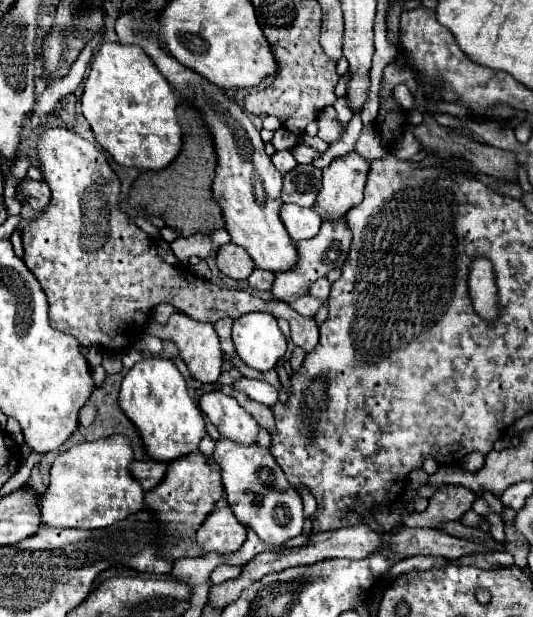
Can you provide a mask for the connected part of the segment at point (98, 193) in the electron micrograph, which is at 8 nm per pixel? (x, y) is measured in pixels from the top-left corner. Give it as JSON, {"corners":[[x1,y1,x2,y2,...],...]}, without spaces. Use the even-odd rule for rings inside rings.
{"corners":[[45,128,39,136,39,162,45,182,51,188,51,204,23,230,23,260,27,268,39,280,43,292,49,300,49,320,51,326,59,332,71,334,79,340,83,348,99,348,107,352,123,352,135,344,143,334,145,322,151,316,151,310,157,304,173,304,177,312,191,316,197,322,217,322,221,318,239,318,247,312,271,312,277,318,289,320,291,340,301,346,305,352,311,352,319,340,319,328,313,318,303,318,291,310,285,302,265,302,257,296,251,296,243,290,221,288,209,280,193,276,187,270,167,264,155,250,153,240,135,224,129,222,127,214,119,210,119,178,109,168,107,158,91,144,89,140,77,136,67,128]]}

